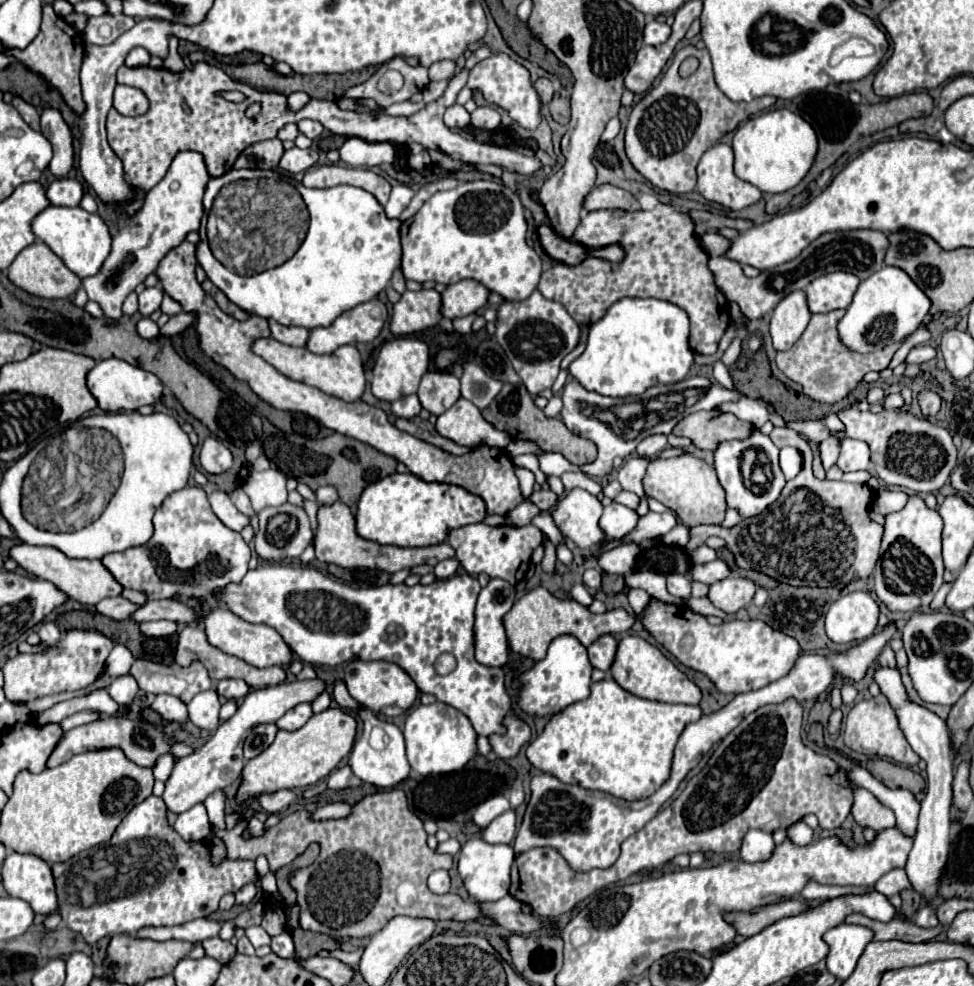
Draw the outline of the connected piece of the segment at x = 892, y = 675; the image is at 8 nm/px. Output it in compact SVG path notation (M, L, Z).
M880 663L874 665L874 683L878 683L882 695L890 701L890 707L894 709L898 717L898 725L910 743L910 747L920 755L920 759L926 761L928 769L928 789L926 797L922 801L920 809L920 819L918 819L918 833L914 837L912 851L908 853L906 861L906 875L916 891L922 893L922 897L932 899L936 897L938 885L940 885L940 875L946 865L948 849L950 849L950 807L952 807L952 777L954 777L954 765L952 765L952 747L950 747L950 733L946 727L946 721L940 719L936 713L930 709L910 701L902 679L900 671L892 667L882 667Z

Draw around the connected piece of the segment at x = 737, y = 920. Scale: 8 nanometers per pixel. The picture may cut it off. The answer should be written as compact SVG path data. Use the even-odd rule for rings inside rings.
M788 899L788 901L780 901L768 907L760 907L760 909L752 909L752 911L744 911L744 913L724 913L724 921L736 929L736 935L740 937L752 937L756 933L760 933L764 927L784 919L784 917L794 917L800 915L804 911L808 911L810 905L806 905L800 899Z

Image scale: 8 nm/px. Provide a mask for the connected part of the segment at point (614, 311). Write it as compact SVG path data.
M620 299L606 315L590 325L586 351L570 365L570 375L580 381L586 389L610 397L626 397L644 393L650 385L668 385L682 381L690 365L694 363L694 351L688 345L688 315L674 303L662 299Z

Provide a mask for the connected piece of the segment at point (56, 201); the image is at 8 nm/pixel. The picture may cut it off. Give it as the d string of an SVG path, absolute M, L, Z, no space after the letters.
M70 177L56 179L46 189L46 197L52 205L66 205L66 207L76 207L80 203L82 193L84 193L82 185Z

